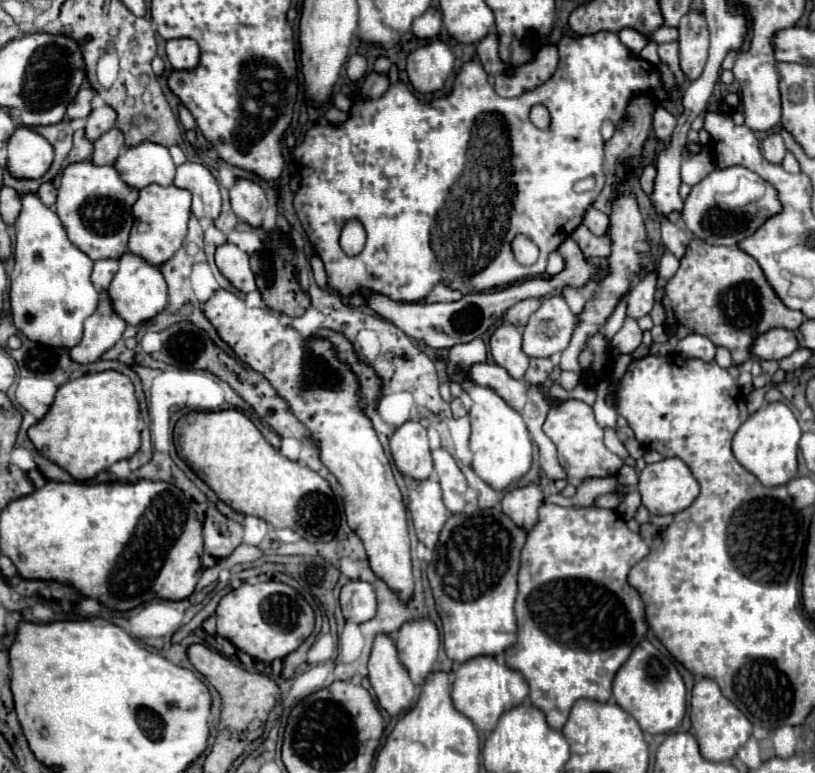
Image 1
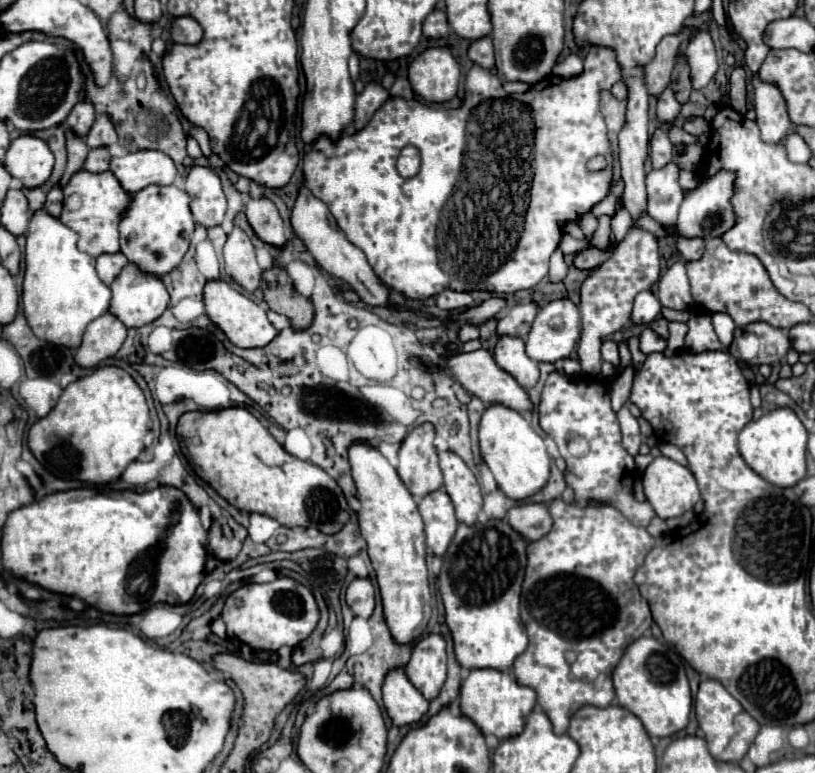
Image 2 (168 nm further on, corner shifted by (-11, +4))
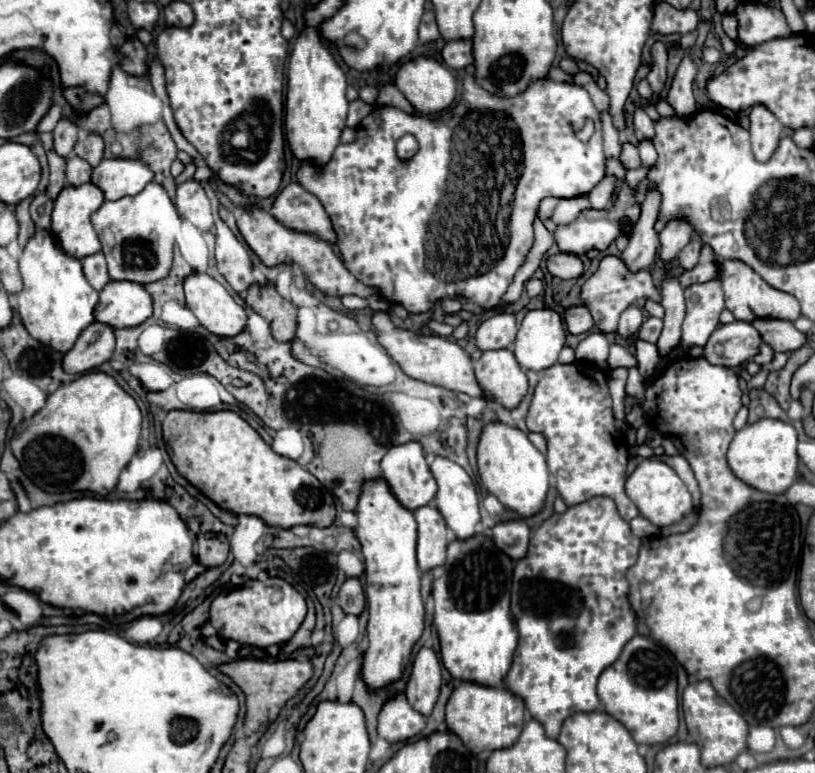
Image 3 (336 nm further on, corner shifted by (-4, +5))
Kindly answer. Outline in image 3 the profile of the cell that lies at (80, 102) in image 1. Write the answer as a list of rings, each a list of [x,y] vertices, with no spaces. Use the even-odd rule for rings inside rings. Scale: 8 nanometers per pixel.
[[[61,118],[53,130],[53,138],[55,138],[55,152],[59,156],[69,156],[73,152],[73,146],[77,142],[77,134],[79,134],[79,128],[73,120],[69,118]]]

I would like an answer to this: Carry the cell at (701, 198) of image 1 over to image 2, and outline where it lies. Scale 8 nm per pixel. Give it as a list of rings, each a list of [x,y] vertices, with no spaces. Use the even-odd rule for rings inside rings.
[[[718,171],[714,177],[710,177],[706,183],[700,183],[698,189],[694,189],[680,205],[678,221],[676,221],[676,231],[674,235],[678,237],[720,237],[724,231],[728,231],[734,225],[734,213],[730,205],[730,177],[732,173]]]

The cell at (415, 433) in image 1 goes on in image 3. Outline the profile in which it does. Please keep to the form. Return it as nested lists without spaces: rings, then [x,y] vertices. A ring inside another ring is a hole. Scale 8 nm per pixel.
[[[411,440],[407,444],[399,444],[399,446],[391,448],[387,452],[387,456],[383,456],[383,460],[381,460],[381,470],[383,470],[383,480],[387,480],[391,492],[397,496],[397,500],[405,508],[415,510],[423,504],[433,502],[435,492],[437,492],[437,484],[435,484],[435,478],[427,466],[425,452],[423,452],[423,446],[419,442]]]

